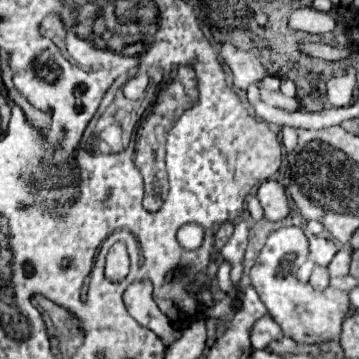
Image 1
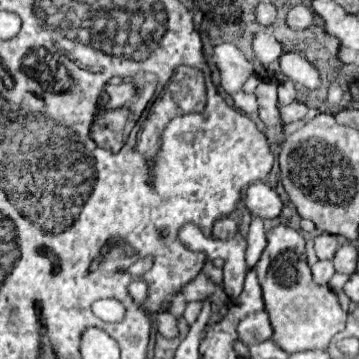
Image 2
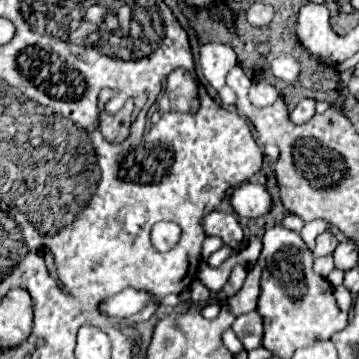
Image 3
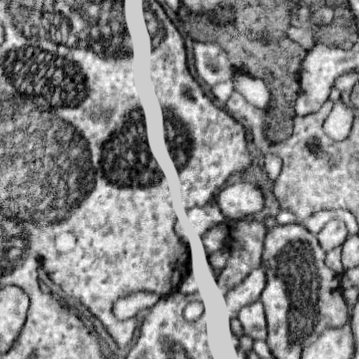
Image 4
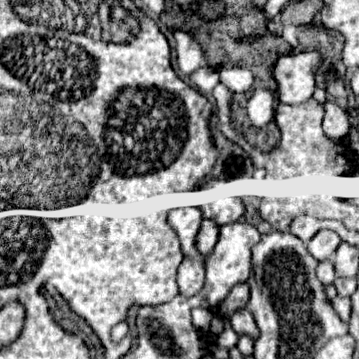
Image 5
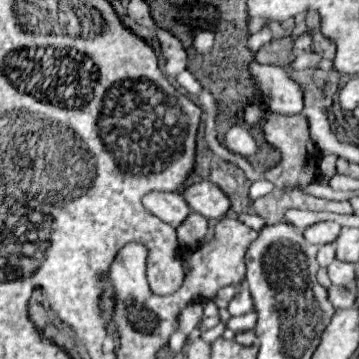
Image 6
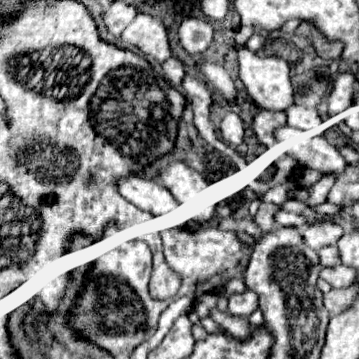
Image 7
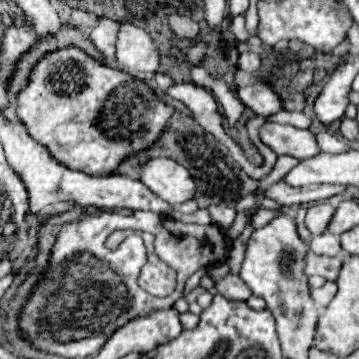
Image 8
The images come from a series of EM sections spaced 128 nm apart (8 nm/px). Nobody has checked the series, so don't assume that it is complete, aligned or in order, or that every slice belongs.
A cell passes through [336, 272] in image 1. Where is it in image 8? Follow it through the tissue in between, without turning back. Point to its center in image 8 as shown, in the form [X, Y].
[357, 241]

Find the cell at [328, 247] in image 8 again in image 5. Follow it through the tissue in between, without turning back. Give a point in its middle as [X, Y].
[327, 274]

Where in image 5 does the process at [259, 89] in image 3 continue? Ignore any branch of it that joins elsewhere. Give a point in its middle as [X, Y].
[239, 81]

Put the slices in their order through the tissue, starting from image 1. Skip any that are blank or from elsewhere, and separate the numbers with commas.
1, 2, 3, 4, 5, 6, 7, 8

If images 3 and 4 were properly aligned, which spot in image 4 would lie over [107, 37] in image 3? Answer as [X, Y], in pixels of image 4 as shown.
[100, 39]

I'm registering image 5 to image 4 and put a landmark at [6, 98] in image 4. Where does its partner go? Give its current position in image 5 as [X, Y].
[13, 89]

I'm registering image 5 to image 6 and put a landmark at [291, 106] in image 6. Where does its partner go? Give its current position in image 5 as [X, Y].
[291, 97]

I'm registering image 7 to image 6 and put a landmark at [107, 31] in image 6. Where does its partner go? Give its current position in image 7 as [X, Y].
[103, 23]

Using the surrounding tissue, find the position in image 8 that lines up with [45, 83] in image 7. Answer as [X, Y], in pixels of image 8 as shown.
[47, 86]

